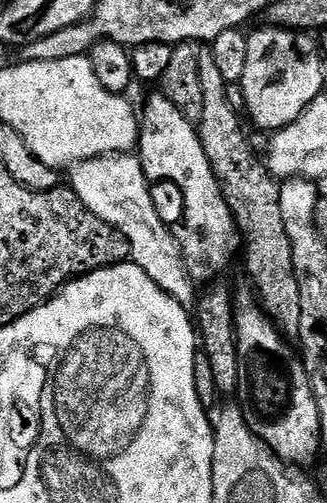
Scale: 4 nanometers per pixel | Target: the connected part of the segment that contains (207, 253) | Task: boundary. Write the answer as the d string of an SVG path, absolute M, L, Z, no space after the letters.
M155 91L155 94L147 101L147 106L141 109L141 128L139 131L139 143L137 156L143 173L147 176L148 182L172 181L179 188L183 196L183 233L178 234L179 246L183 248L183 262L187 273L192 281L196 283L211 283L219 277L231 265L231 260L236 260L241 249L241 238L239 229L235 226L235 217L231 213L229 203L225 203L221 187L213 175L213 167L209 167L209 159L205 159L205 147L201 147L198 128L169 99L163 96L162 92Z

